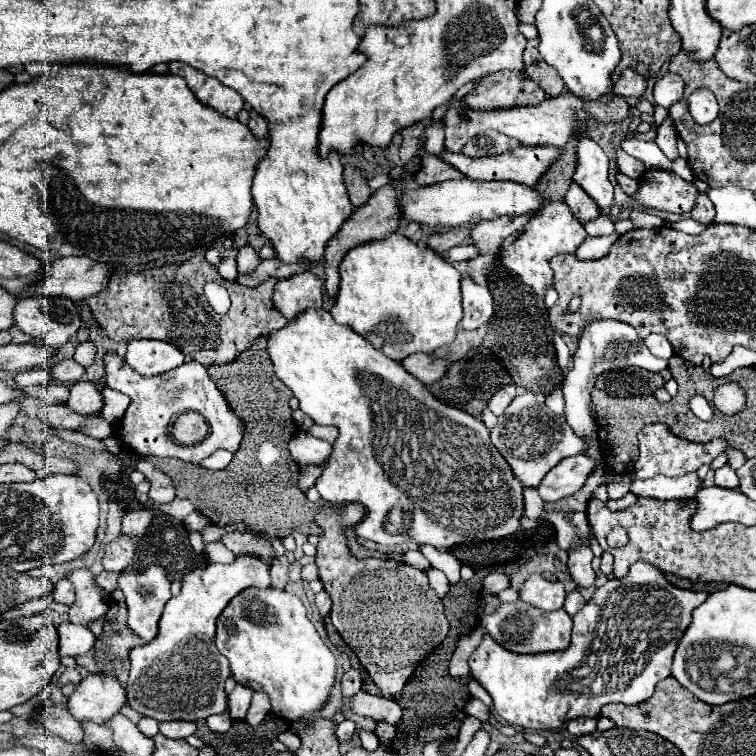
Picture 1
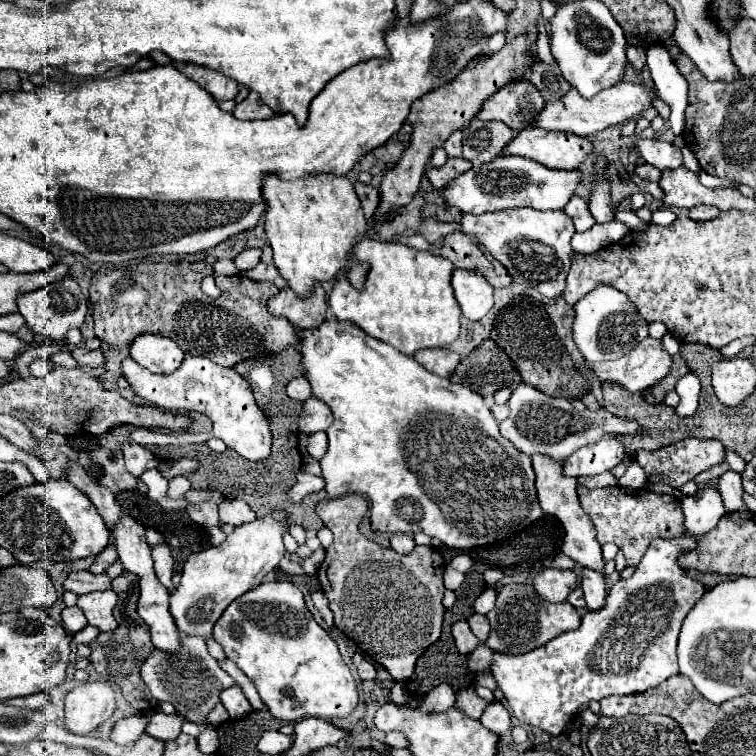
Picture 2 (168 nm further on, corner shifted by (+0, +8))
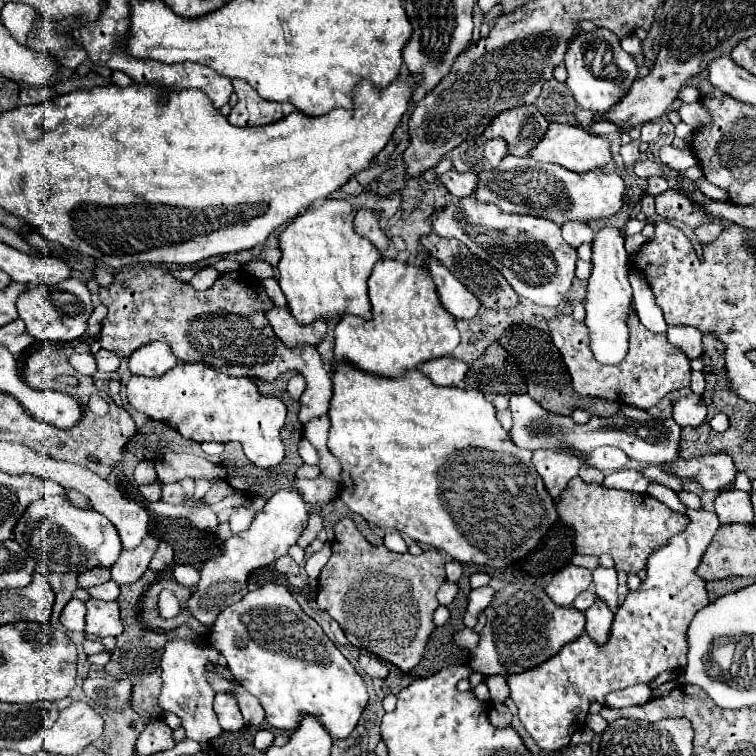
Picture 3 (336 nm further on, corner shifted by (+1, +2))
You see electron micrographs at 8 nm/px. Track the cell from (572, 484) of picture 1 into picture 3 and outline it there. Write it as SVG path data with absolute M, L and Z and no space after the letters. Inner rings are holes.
M600 446L594 452L590 452L588 458L584 460L584 464L598 468L604 474L622 470L626 462L628 462L628 456L620 448L612 448L612 446Z

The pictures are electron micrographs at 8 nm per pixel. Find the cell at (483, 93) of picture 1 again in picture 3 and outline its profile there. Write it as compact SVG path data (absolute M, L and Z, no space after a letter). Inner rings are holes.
M520 106L514 110L506 110L504 114L498 114L494 122L486 128L484 136L504 138L508 144L508 152L514 156L530 156L532 146L540 142L546 130L548 130L548 120L538 114L536 106Z

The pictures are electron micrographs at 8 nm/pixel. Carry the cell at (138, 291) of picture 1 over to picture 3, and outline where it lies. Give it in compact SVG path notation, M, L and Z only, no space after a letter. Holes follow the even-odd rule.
M134 266L130 270L116 274L116 282L112 286L100 288L100 300L108 308L108 316L102 320L102 330L98 338L102 348L112 350L122 358L124 356L128 358L140 346L150 344L154 340L162 340L172 348L178 360L204 362L228 376L248 376L248 378L258 378L258 380L268 380L268 382L284 374L284 370L296 370L306 380L306 390L299 399L300 422L304 424L310 418L328 414L328 404L332 396L332 378L330 378L328 366L322 364L320 354L314 346L288 348L280 342L280 338L272 332L264 316L270 308L274 308L274 304L264 292L262 282L254 278L252 274L248 274L246 270L220 274L218 280L210 286L210 290L198 292L188 282L176 280L168 270L154 268L154 266Z

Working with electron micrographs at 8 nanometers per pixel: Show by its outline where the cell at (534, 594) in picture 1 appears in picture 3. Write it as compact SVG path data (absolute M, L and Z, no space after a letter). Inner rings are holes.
M570 564L552 578L552 582L546 586L546 592L558 606L572 606L574 598L580 592L584 592L590 584L592 584L592 570Z

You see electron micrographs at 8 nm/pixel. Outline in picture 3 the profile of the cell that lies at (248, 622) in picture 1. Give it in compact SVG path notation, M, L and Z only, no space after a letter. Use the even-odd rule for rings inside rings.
M264 584L248 592L240 602L224 608L210 630L210 646L226 658L226 668L236 682L260 700L266 710L266 722L274 728L294 732L304 716L314 716L334 740L344 740L352 734L368 704L368 690L362 676L284 586Z

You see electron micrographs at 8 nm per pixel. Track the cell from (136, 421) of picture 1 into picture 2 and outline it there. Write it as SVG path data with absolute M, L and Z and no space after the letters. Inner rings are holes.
M185 356L181 366L171 374L153 374L147 368L141 368L135 360L125 358L121 362L123 378L131 384L133 392L153 406L169 412L203 412L213 420L213 430L207 432L207 438L171 438L165 432L149 432L139 428L133 432L133 442L141 446L187 446L187 444L205 444L209 438L221 438L229 448L241 454L247 460L265 460L271 452L271 432L265 414L259 410L251 386L233 370L213 364L203 356Z

